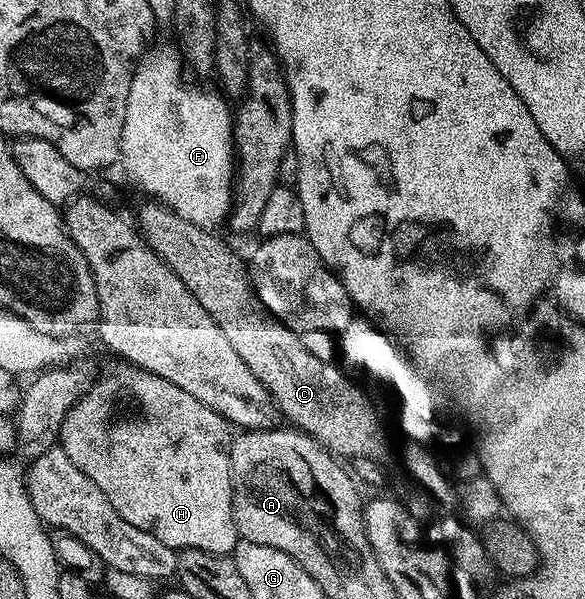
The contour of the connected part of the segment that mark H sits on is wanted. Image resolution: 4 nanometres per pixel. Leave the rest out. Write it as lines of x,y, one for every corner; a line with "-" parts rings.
137,366
134,370
119,370
119,374
115,374
115,378
111,377
109,380
96,383
83,395
83,406
79,406
79,410
75,410
74,413
69,412
57,426
58,445
65,452
65,456
73,464
77,464
77,468
81,468
81,472
85,472
85,476
89,476
89,480
93,480
93,484
97,484
97,488
101,488
101,492
105,492
109,504
113,504
113,508
117,508
117,512
125,520
129,520
129,524
149,532
158,542
164,542
166,546
204,550
210,554
224,556
230,555
234,551
237,541
233,508
231,507
231,456
227,430
229,431
227,419
217,412
213,412
205,404
201,404
201,400
189,396
189,392
177,388
177,384
148,370
141,370

